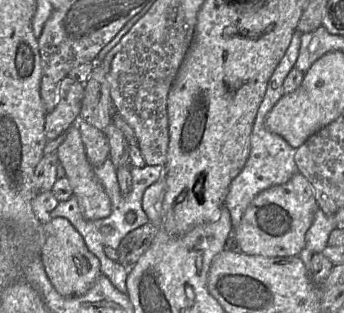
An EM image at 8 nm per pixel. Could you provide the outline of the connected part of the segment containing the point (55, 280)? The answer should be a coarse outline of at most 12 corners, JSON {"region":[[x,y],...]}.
{"region":[[63,217],[46,223],[40,258],[65,297],[85,294],[100,261]]}

